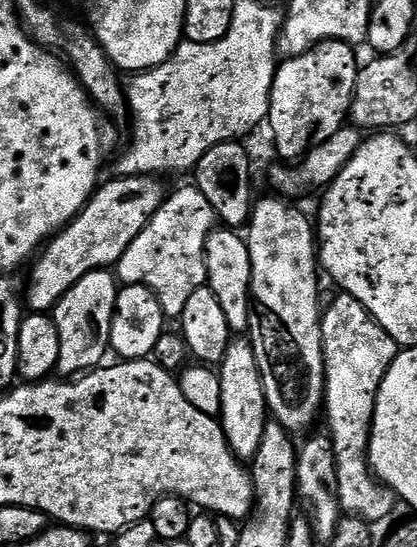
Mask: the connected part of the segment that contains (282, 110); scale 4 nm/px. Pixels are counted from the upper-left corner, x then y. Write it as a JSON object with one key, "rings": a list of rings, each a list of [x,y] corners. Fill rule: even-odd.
{"rings":[[[324,40],[314,48],[308,48],[301,56],[291,56],[278,63],[271,86],[267,128],[273,131],[273,144],[283,159],[300,161],[315,145],[335,138],[338,130],[346,127],[359,71],[357,56],[353,52],[356,52],[354,45],[344,44],[341,40]]]}

